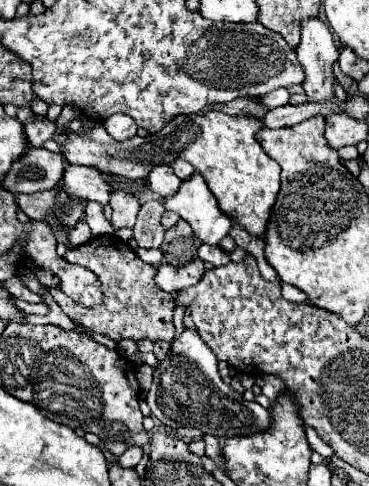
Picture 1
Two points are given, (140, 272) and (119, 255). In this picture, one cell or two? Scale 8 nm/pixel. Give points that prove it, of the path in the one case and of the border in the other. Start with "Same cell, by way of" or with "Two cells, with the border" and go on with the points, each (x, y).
Same cell, by way of (126, 269)

